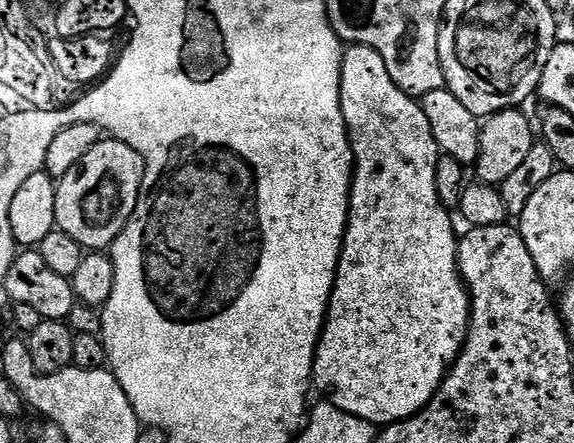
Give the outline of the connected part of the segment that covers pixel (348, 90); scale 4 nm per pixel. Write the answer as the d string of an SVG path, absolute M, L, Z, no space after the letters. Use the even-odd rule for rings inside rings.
M351 45L343 52L342 55L342 78L340 79L340 103L344 111L344 123L346 124L346 133L350 137L350 150L354 153L354 176L350 186L350 218L346 221L346 238L342 241L342 254L338 260L338 273L334 276L334 289L330 292L330 304L326 306L326 319L321 326L320 332L317 334L316 342L318 341L318 350L312 354L314 363L314 375L312 385L315 390L322 392L321 396L330 404L340 407L340 411L344 411L348 415L356 415L360 419L364 419L369 425L375 427L385 427L387 425L395 425L398 421L407 421L409 417L416 416L423 407L434 397L434 393L441 387L442 381L446 378L446 374L450 372L450 367L459 353L462 352L462 346L466 343L466 335L470 331L470 294L463 282L462 275L458 271L458 242L459 238L454 237L454 225L450 222L452 217L451 210L443 205L442 200L438 197L436 191L436 167L438 166L438 144L436 139L432 139L432 127L428 127L428 115L424 115L421 104L415 98L410 97L404 91L400 91L400 87L396 87L396 83L392 83L392 75L388 75L388 67L384 67L384 59L380 59L380 55L376 55L376 51L372 51L370 47L363 45Z

